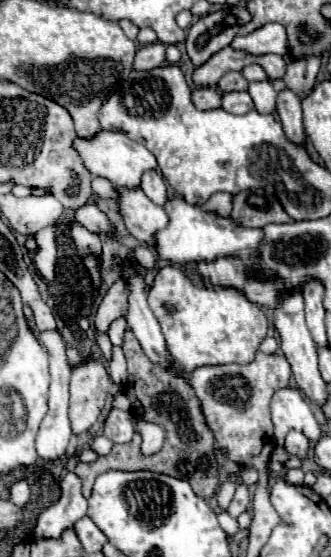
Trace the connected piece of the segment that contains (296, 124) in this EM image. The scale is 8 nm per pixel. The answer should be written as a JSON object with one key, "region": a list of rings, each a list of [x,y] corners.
{"region":[[[284,89],[278,93],[278,115],[280,115],[280,121],[284,125],[284,133],[288,137],[290,143],[306,143],[306,135],[304,135],[304,125],[302,125],[302,107],[300,107],[300,99]]]}

